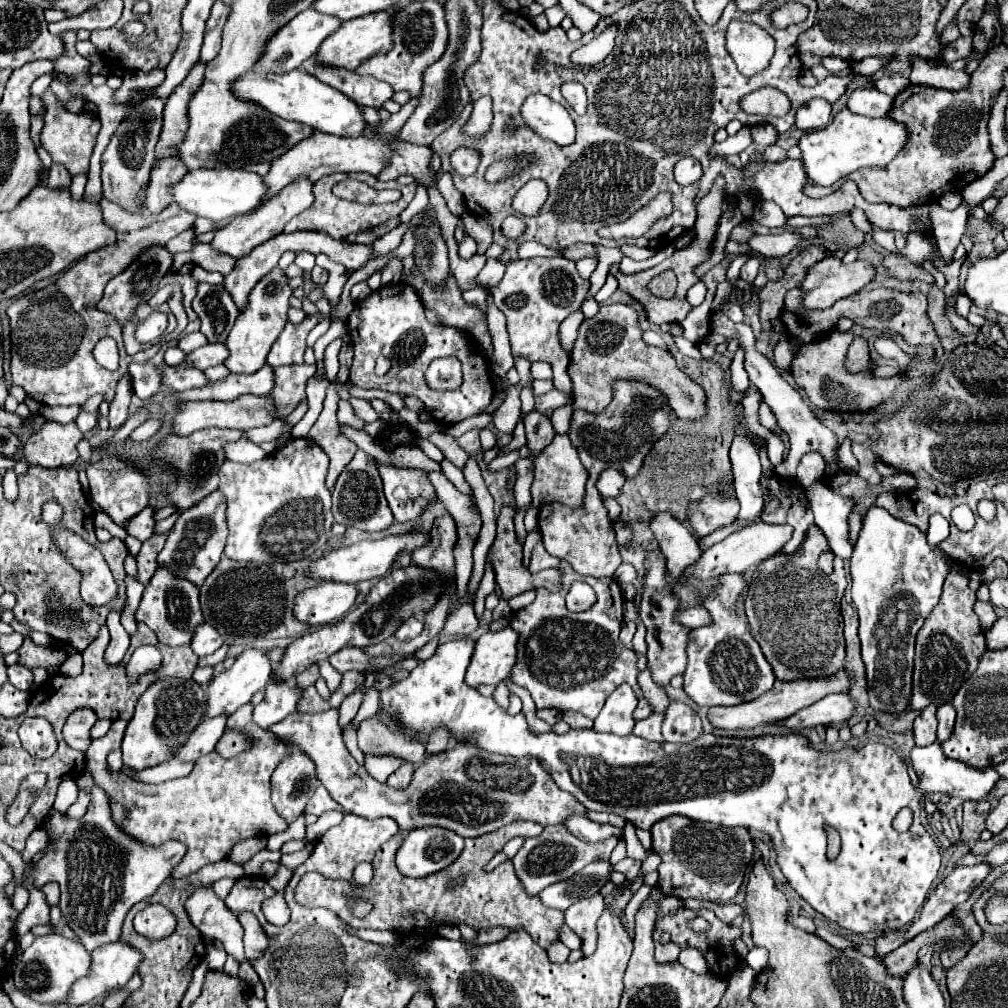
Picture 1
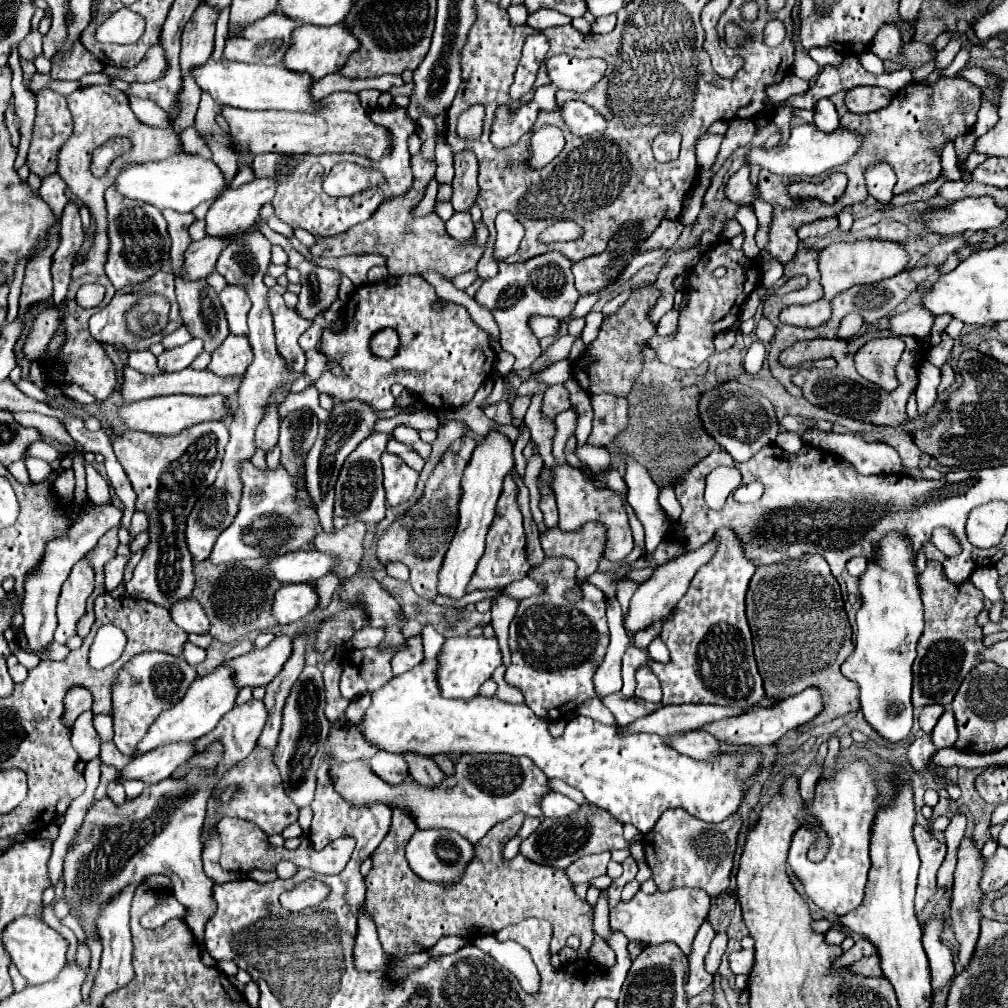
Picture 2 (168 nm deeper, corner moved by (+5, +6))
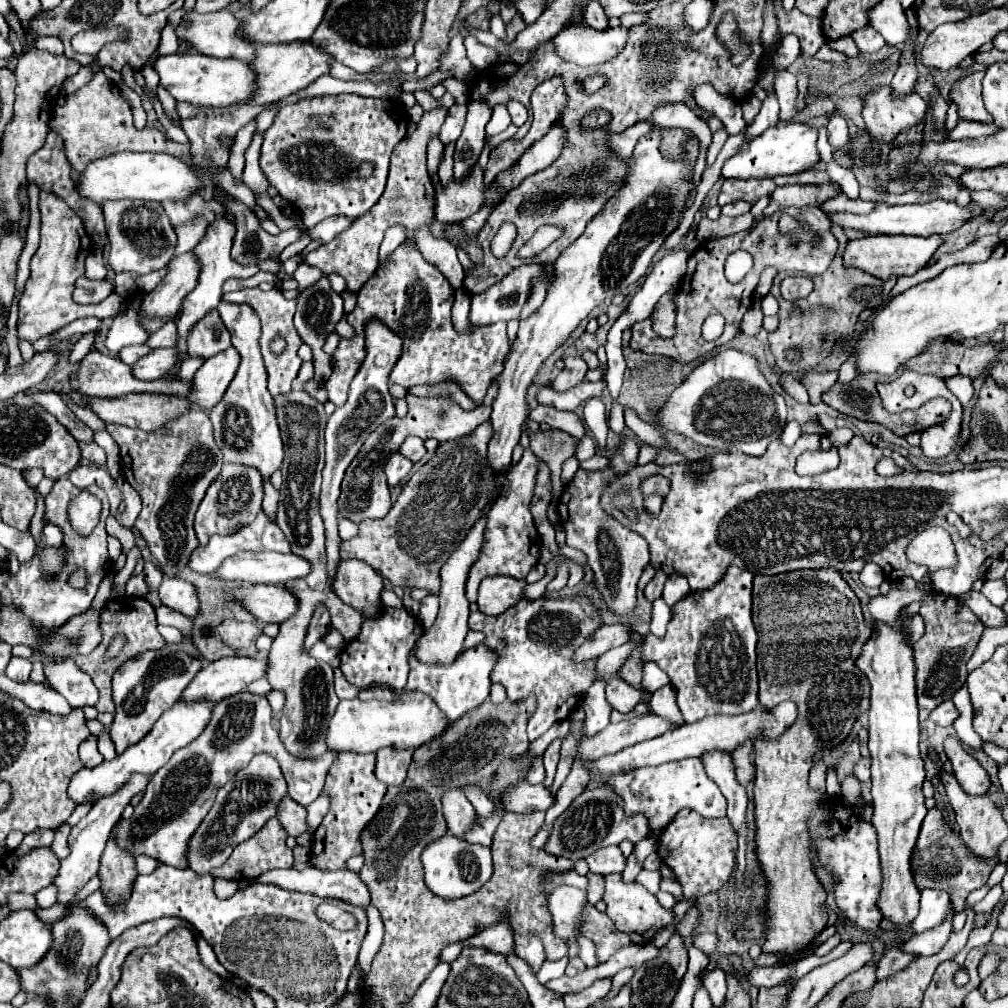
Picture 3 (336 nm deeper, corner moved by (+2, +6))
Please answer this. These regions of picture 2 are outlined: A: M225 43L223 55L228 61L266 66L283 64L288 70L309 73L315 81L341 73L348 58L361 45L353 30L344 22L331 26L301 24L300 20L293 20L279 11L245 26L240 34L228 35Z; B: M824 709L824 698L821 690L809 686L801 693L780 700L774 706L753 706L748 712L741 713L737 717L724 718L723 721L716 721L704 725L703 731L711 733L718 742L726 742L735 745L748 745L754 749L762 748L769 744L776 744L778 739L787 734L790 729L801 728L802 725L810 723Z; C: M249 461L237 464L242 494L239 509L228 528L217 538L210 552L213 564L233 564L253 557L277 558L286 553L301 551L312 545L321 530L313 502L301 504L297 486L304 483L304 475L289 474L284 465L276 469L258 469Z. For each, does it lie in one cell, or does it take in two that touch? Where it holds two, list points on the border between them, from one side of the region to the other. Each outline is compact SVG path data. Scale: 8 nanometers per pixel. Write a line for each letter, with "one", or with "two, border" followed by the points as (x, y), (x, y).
A: two, border (301, 24), (291, 34), (291, 43), (282, 55), (283, 63)
B: one
C: one

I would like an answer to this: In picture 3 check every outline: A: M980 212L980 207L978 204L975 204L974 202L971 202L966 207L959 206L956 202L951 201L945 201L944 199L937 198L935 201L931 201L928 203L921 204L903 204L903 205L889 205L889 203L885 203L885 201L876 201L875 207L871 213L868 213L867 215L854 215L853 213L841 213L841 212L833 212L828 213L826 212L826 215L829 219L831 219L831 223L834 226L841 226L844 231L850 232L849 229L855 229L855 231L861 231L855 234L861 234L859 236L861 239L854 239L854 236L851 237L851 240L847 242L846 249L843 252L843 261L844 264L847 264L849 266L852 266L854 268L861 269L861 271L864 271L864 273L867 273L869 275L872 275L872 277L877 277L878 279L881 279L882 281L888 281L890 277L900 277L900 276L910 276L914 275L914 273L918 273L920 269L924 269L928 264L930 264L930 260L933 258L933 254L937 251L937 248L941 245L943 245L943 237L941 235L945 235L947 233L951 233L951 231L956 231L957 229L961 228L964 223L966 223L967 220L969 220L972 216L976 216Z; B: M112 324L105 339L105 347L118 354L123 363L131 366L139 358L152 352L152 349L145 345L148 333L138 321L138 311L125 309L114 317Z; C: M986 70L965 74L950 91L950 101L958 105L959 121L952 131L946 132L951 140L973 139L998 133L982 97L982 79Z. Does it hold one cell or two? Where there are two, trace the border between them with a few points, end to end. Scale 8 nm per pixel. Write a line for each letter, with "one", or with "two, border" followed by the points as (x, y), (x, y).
A: two, border (861, 235), (866, 233), (921, 236), (940, 235)
B: two, border (144, 344), (128, 344), (123, 346), (118, 353)
C: two, border (959, 118), (976, 120), (992, 122)

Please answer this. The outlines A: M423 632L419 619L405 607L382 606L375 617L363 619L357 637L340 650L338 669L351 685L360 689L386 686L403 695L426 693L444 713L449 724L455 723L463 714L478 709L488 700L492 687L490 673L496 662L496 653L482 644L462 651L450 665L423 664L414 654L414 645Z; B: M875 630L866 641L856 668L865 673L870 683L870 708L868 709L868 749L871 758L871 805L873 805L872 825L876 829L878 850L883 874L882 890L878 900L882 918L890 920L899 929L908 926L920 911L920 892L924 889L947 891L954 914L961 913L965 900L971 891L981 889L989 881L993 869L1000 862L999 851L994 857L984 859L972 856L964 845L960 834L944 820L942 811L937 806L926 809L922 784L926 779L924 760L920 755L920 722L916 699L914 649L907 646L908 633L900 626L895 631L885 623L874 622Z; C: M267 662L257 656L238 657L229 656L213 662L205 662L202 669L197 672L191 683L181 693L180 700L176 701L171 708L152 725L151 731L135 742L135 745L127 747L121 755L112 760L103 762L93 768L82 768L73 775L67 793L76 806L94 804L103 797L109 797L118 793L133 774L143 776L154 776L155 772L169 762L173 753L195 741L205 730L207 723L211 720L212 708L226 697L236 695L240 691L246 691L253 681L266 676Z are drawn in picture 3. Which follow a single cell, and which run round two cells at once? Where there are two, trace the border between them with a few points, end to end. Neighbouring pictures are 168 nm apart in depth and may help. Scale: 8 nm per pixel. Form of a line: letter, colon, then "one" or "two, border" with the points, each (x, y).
A: two, border (413, 650), (407, 656), (409, 669), (406, 683), (401, 689), (402, 692)
B: two, border (927, 810), (922, 818), (918, 835), (910, 852), (912, 879), (914, 885), (920, 891)
C: two, border (180, 700), (205, 700), (213, 704)

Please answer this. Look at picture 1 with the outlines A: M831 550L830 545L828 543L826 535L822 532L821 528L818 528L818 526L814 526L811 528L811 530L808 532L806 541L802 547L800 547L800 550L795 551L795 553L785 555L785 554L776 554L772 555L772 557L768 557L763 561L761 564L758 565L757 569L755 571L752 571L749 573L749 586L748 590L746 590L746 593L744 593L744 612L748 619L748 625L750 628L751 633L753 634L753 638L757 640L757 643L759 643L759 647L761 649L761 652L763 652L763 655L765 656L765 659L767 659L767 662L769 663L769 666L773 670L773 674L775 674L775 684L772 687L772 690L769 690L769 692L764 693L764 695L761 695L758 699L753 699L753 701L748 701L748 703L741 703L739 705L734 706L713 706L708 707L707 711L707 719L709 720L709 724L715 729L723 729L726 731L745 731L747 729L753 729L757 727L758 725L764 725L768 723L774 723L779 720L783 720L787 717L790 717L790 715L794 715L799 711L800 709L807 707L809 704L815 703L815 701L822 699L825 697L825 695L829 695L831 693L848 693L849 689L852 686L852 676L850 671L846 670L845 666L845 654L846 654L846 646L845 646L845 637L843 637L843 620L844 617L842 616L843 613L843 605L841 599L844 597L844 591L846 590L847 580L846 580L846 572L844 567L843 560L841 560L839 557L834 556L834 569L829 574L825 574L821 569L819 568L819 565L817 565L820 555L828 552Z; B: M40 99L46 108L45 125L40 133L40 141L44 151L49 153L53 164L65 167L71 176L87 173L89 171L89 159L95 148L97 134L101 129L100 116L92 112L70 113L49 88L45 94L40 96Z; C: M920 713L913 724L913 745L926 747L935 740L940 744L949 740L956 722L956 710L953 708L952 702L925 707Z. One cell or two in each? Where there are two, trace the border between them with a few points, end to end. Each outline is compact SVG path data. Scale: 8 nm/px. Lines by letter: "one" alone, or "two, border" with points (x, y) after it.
A: two, border (845, 670), (841, 669), (830, 677), (801, 678), (795, 681), (776, 680)
B: one
C: two, border (938, 706), (935, 713), (937, 719), (936, 739)

